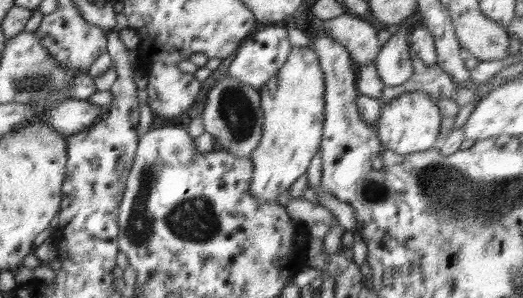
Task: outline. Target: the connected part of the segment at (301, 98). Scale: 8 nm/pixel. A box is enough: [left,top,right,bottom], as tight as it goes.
[250,46,325,203]

